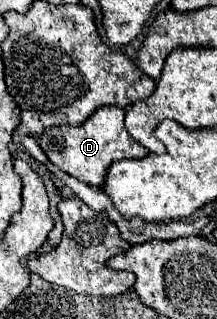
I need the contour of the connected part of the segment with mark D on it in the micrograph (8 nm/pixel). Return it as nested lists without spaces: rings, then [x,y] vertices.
[[[101,107],[97,109],[85,123],[81,125],[63,125],[63,127],[49,127],[39,135],[39,147],[49,157],[49,161],[65,171],[67,175],[91,185],[101,187],[105,173],[111,163],[119,159],[141,159],[149,151],[139,145],[123,125],[123,109],[121,107]]]

